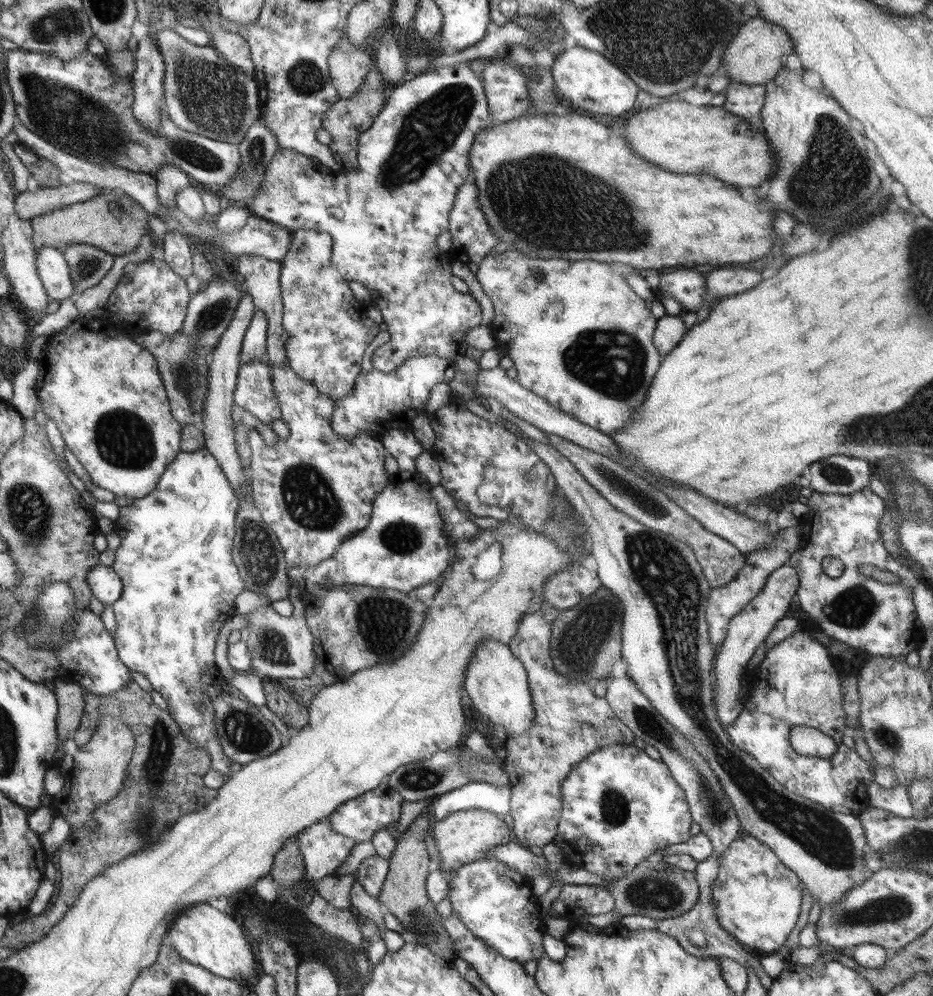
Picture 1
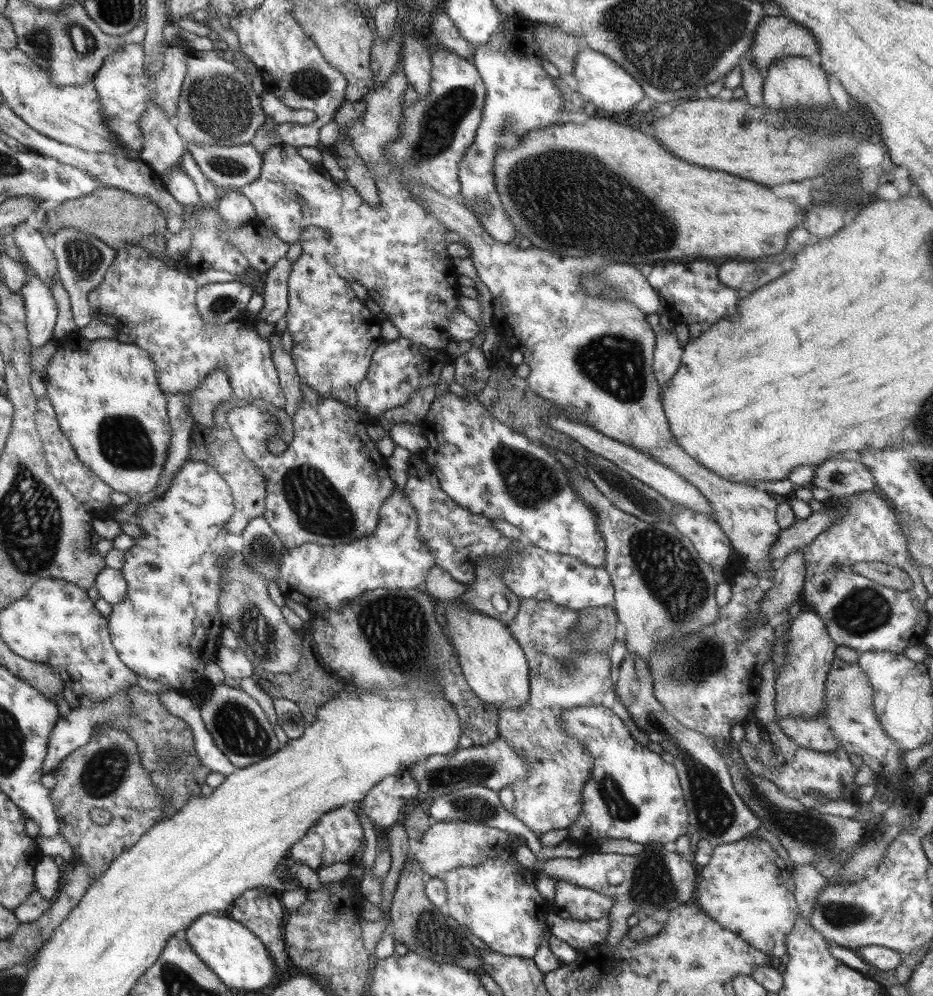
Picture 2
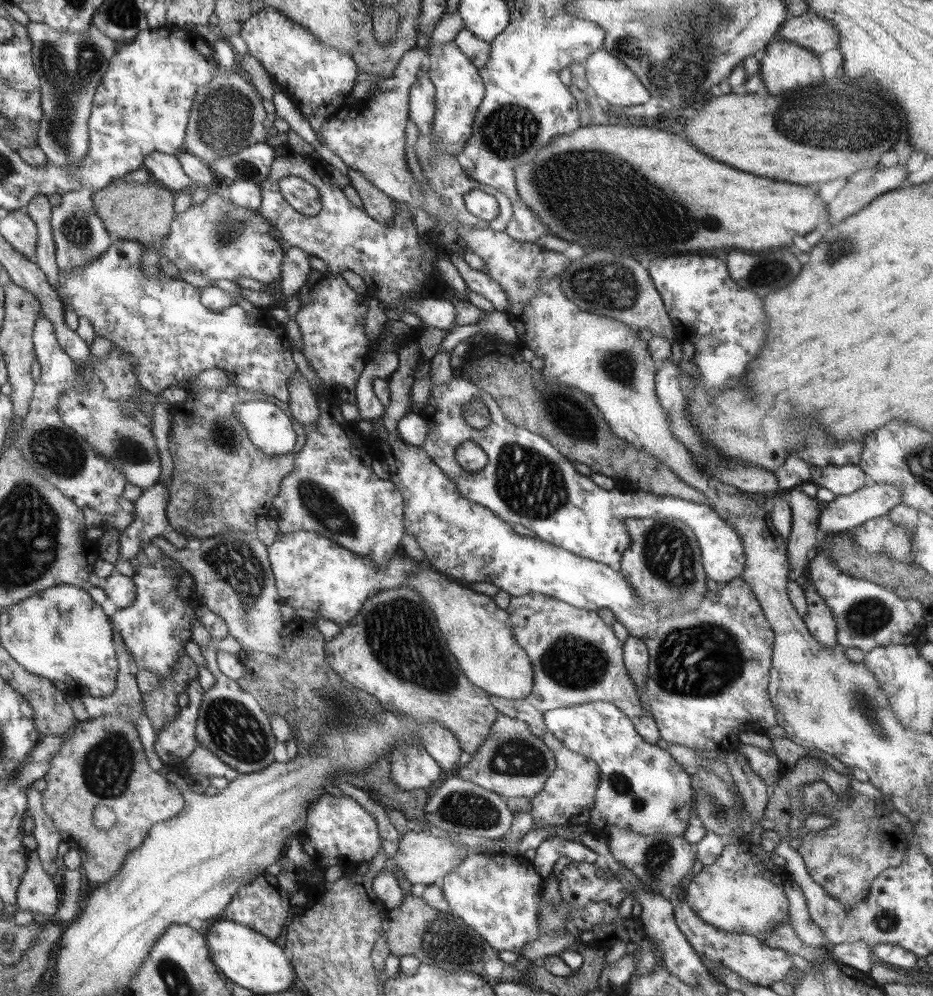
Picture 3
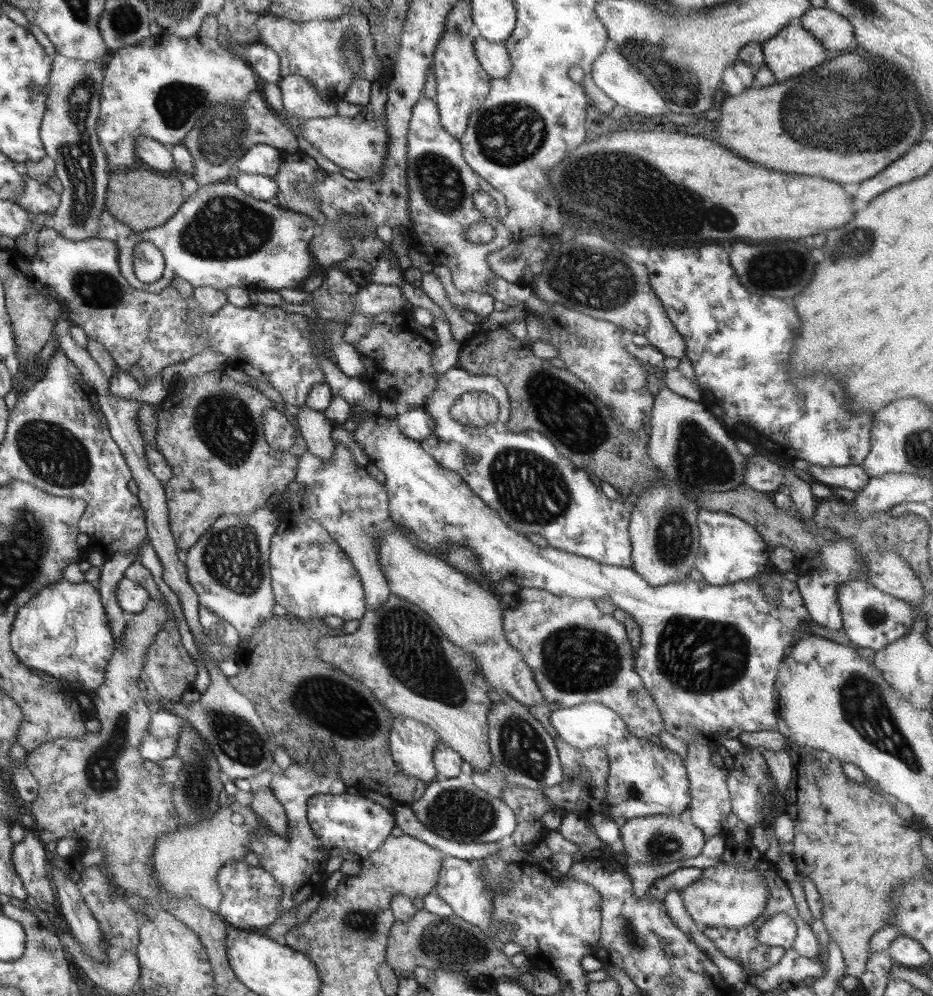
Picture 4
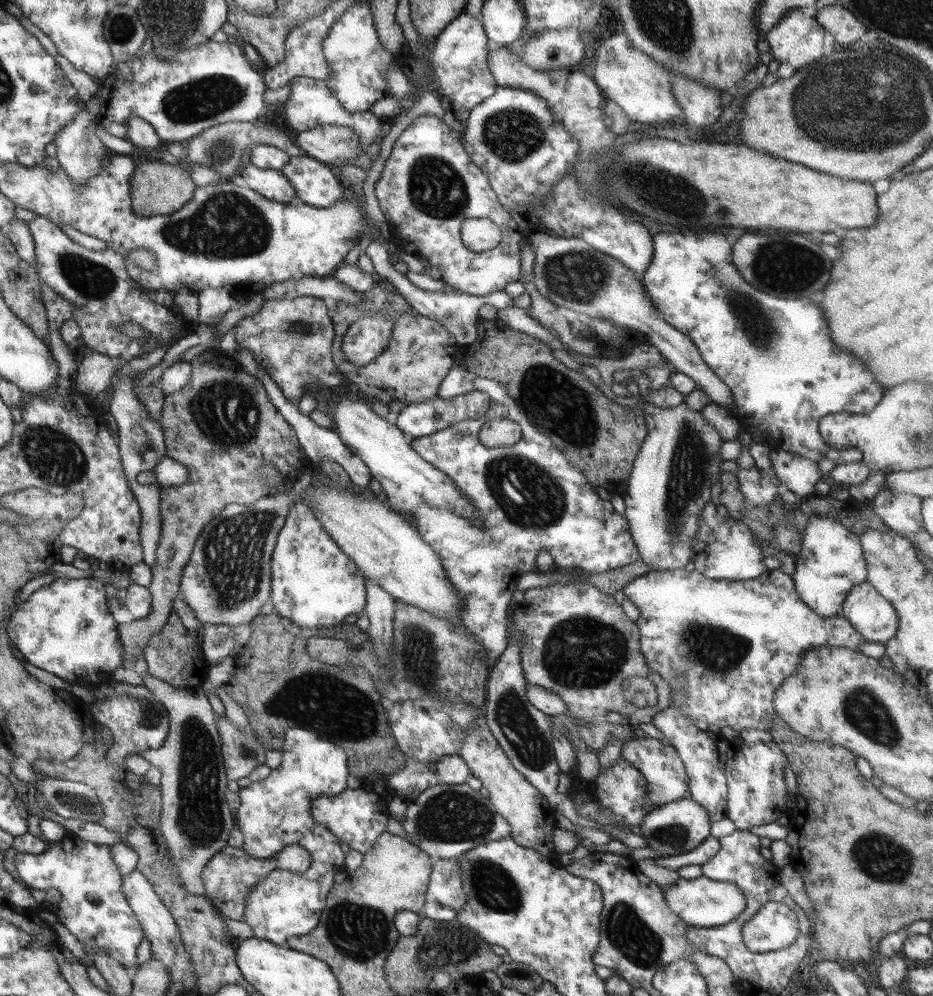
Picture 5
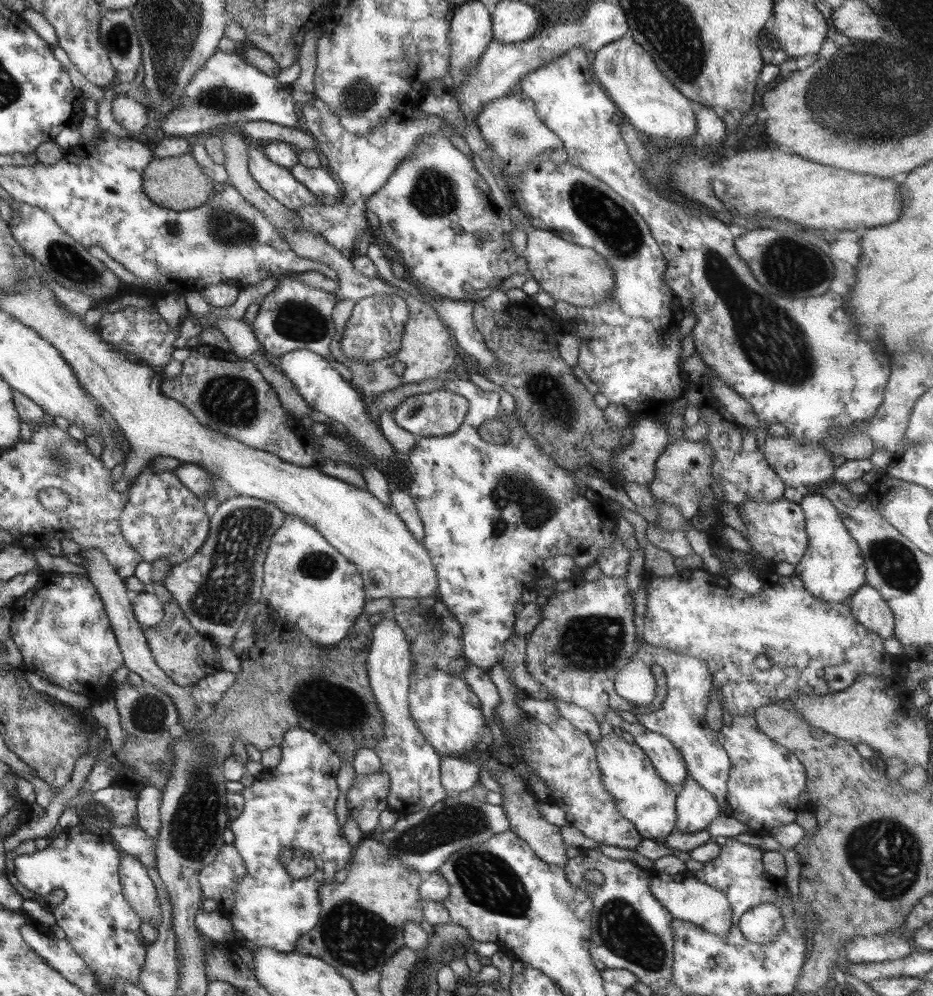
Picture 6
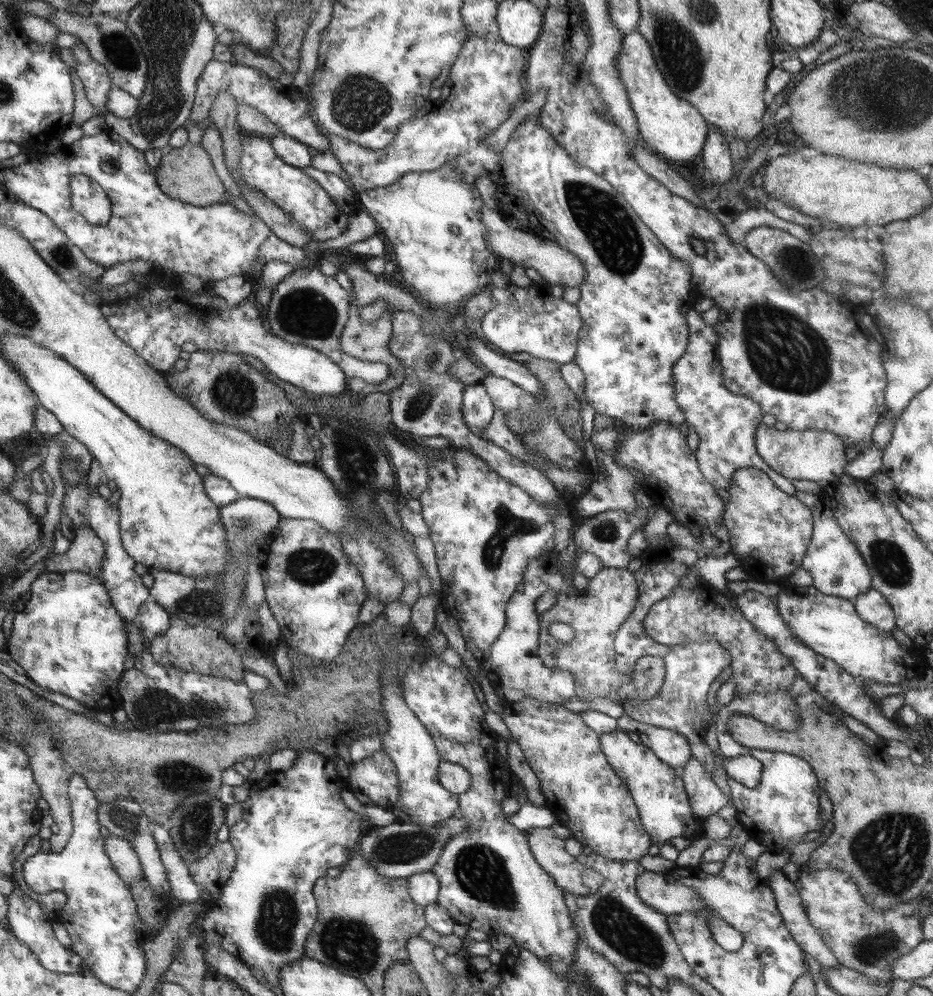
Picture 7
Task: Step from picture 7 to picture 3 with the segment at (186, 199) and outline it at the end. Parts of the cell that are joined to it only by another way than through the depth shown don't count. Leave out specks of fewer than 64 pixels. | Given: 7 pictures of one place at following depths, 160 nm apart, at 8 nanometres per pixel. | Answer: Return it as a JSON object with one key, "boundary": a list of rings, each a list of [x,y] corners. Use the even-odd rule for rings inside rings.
{"boundary":[[[127,178],[116,179],[106,188],[96,191],[92,197],[96,215],[103,219],[104,226],[113,238],[124,241],[137,240],[143,246],[151,246],[157,252],[161,252],[165,236],[171,232],[171,224],[176,217],[174,202],[174,192],[161,186],[154,179],[148,182],[134,182]]]}

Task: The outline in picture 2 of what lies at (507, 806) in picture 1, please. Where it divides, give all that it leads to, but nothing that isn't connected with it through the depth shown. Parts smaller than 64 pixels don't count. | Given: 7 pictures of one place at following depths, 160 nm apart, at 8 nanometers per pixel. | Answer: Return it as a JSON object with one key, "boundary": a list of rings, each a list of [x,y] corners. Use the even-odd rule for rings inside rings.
{"boundary":[[[470,785],[458,790],[453,790],[444,794],[436,800],[432,800],[430,807],[427,809],[429,815],[440,822],[464,821],[469,823],[480,823],[491,826],[511,834],[519,835],[527,844],[529,849],[541,860],[549,858],[578,858],[583,855],[579,846],[564,840],[556,846],[542,847],[540,837],[536,836],[522,821],[518,820],[500,800],[499,791],[489,789],[485,786]]]}

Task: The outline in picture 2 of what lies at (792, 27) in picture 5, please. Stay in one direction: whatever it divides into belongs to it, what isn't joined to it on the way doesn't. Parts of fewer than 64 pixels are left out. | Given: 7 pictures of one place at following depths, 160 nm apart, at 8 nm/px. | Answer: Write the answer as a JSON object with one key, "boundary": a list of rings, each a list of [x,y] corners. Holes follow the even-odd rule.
{"boundary":[[[786,56],[779,58],[764,70],[763,106],[769,110],[809,110],[834,103],[828,91],[829,76],[821,66],[814,67],[807,57]]]}

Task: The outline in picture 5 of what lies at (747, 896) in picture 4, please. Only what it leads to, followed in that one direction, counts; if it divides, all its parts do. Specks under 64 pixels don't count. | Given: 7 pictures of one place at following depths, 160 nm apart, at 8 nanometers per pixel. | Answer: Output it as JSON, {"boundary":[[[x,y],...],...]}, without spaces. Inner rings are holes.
{"boundary":[[[704,875],[694,880],[680,877],[674,885],[664,887],[662,893],[673,913],[678,914],[689,925],[704,928],[724,926],[744,912],[747,908],[747,896],[736,884],[716,881]]]}

